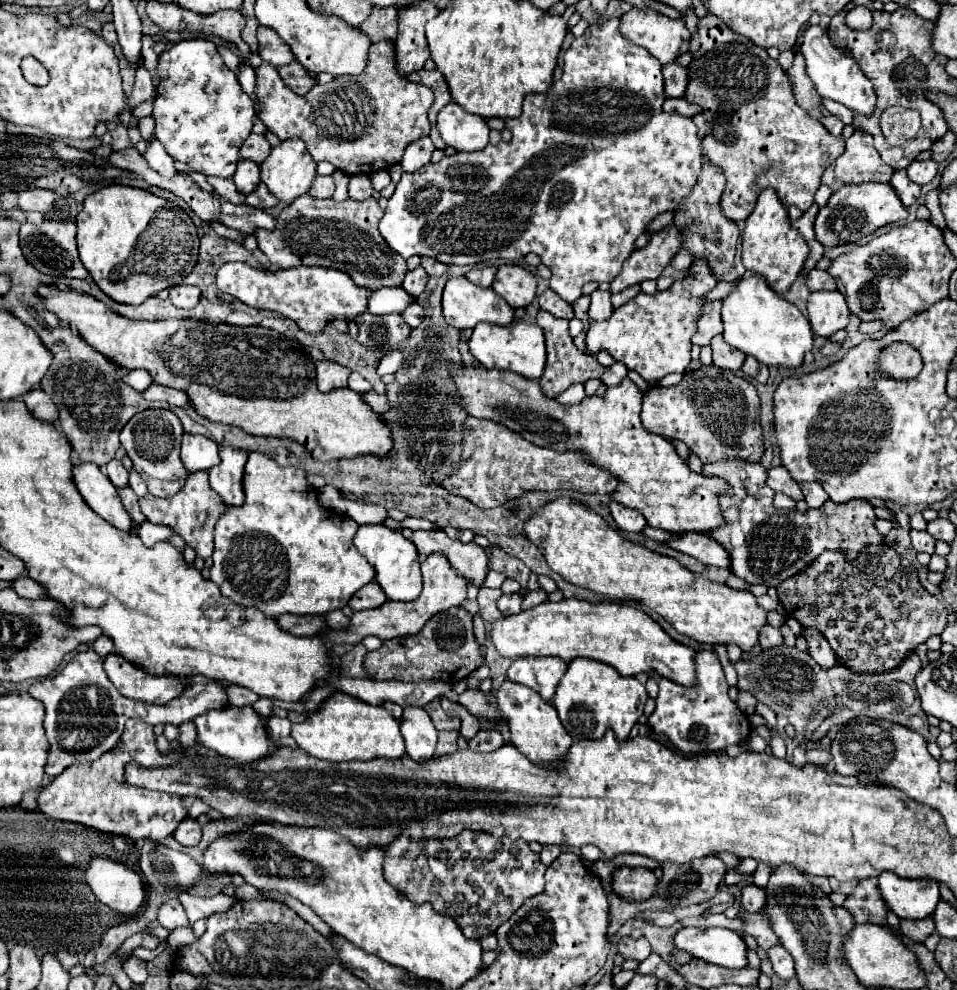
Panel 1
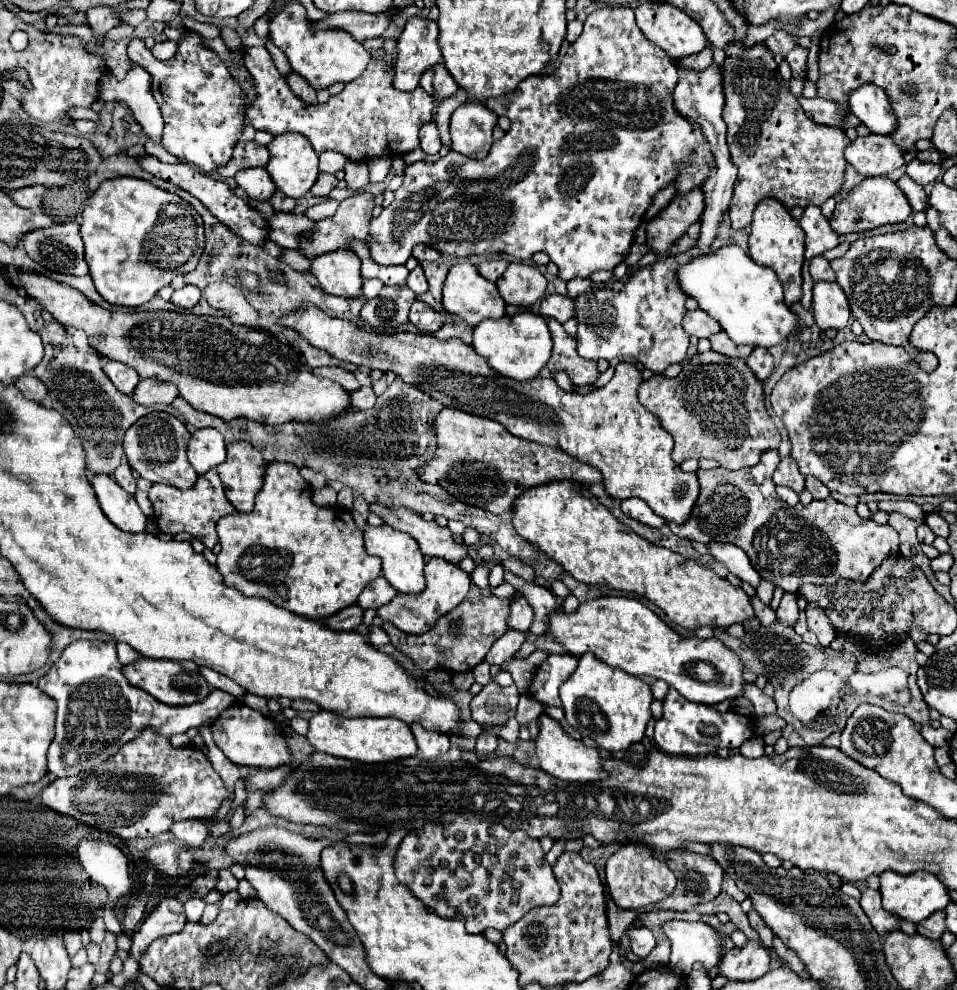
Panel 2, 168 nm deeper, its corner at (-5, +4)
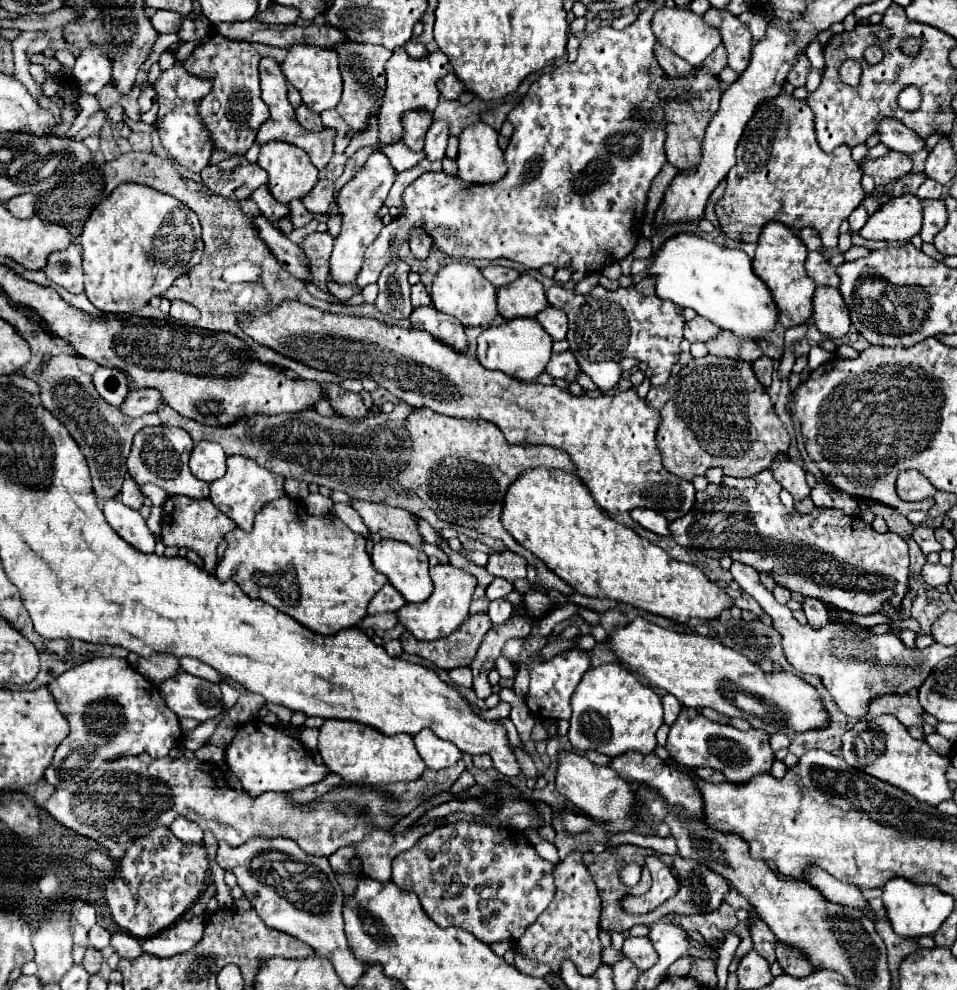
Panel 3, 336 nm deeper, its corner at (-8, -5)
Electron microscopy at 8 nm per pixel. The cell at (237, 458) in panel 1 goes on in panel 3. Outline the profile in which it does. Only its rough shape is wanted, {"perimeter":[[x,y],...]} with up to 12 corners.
{"perimeter":[[230,455],[210,499],[250,531],[262,505],[284,495],[284,477]]}

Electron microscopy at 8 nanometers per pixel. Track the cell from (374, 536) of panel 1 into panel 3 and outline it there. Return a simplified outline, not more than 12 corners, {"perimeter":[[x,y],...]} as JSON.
{"perimeter":[[382,539],[372,563],[408,603],[432,593],[428,557]]}

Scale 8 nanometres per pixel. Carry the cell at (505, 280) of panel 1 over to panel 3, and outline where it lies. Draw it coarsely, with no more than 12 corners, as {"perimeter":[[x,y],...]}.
{"perimeter":[[520,275],[498,289],[502,317],[536,317],[546,305],[542,283]]}

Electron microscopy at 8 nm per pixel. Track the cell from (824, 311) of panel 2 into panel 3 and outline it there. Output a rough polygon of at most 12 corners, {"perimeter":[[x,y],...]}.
{"perimeter":[[816,287],[814,325],[830,339],[850,329],[838,289]]}

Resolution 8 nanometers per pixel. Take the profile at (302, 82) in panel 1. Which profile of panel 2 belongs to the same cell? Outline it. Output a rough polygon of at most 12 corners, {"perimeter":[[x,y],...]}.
{"perimeter":[[295,72],[287,76],[291,92],[305,104],[317,104],[317,92]]}

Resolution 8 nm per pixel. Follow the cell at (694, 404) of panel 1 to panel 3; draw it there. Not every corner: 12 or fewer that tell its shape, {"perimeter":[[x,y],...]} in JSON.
{"perimeter":[[692,359],[644,401],[664,467],[754,477],[790,437],[750,363]]}

